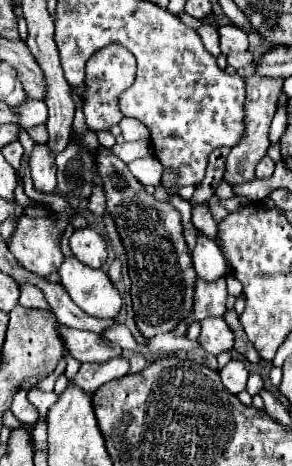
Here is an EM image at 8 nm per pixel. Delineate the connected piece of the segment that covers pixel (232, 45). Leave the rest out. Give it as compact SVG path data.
M224 25L218 27L218 35L220 35L220 51L224 55L236 51L236 53L244 53L248 49L248 37L244 31L240 31L234 25Z

